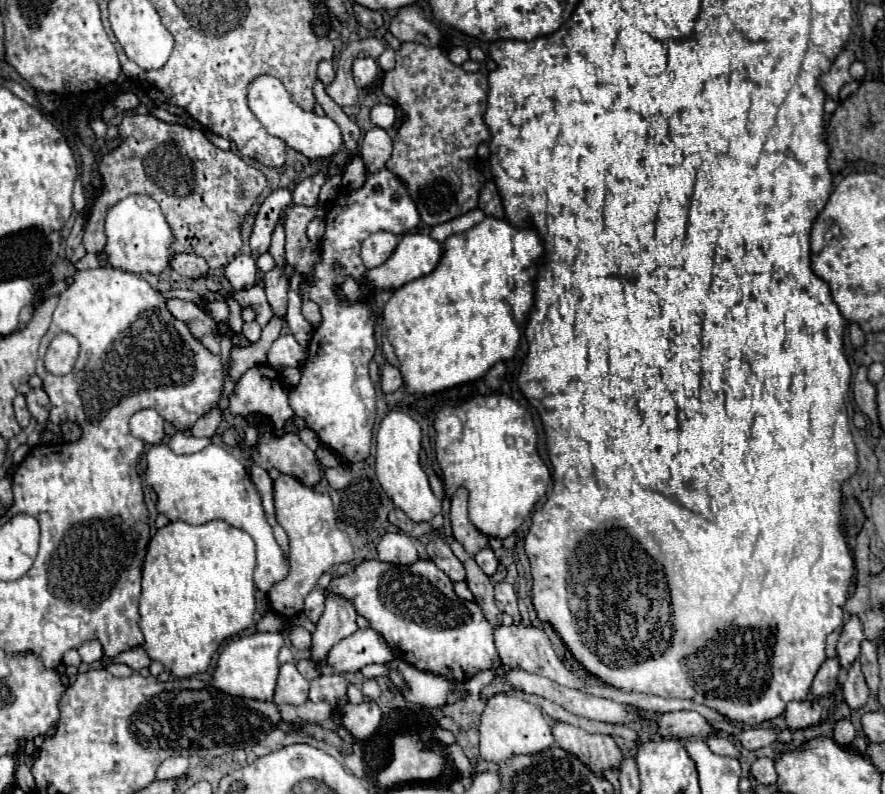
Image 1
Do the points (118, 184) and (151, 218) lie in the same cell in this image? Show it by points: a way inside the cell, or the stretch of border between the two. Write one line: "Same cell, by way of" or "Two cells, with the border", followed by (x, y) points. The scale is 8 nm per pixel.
Two cells, with the border (107, 212), (117, 202), (120, 202), (127, 196), (144, 194), (150, 196), (159, 204), (163, 216), (165, 216), (169, 226), (175, 233)

